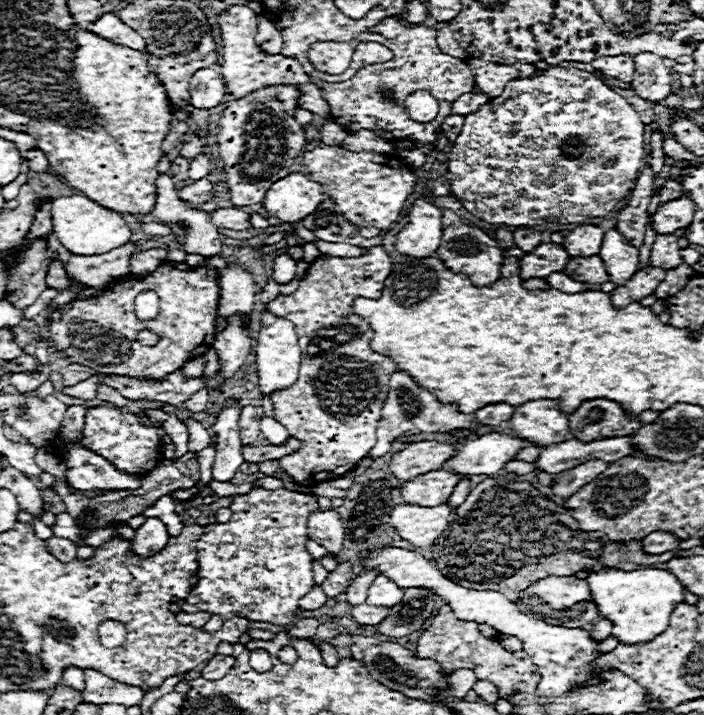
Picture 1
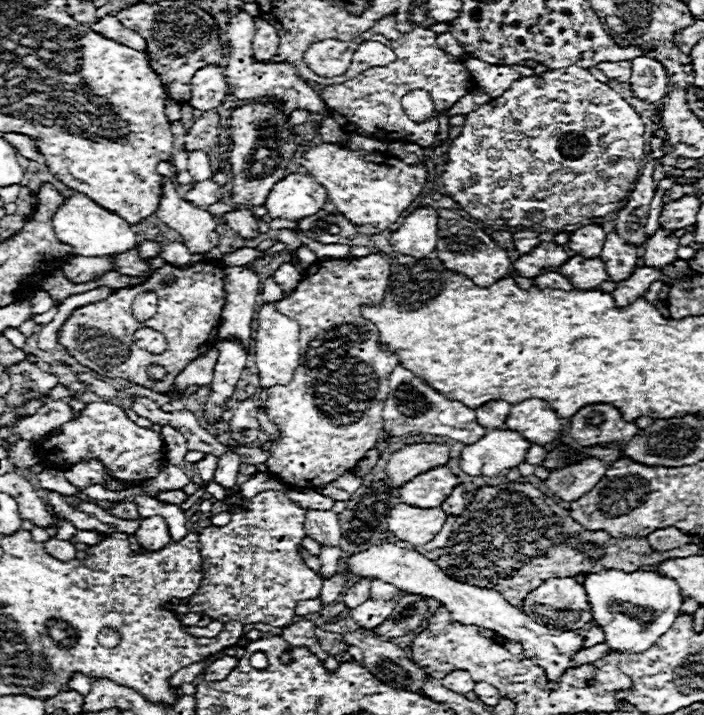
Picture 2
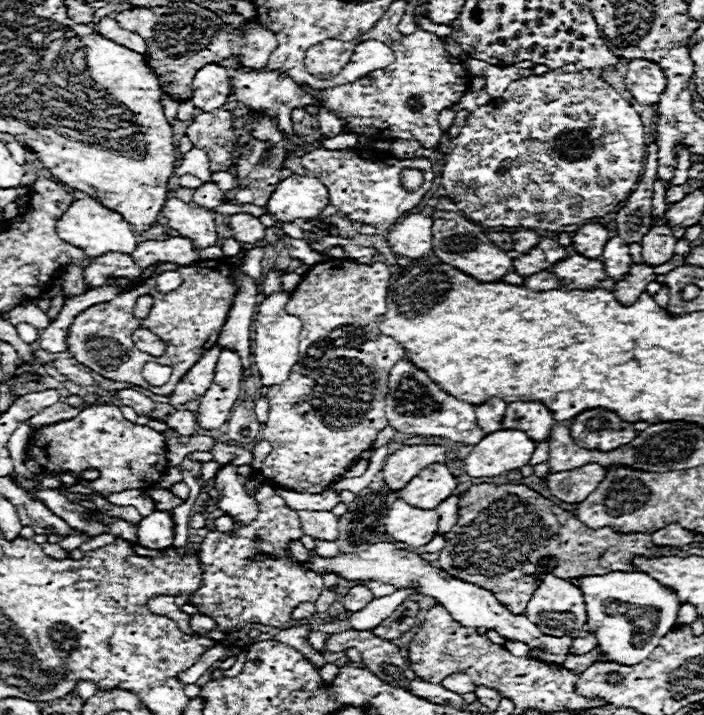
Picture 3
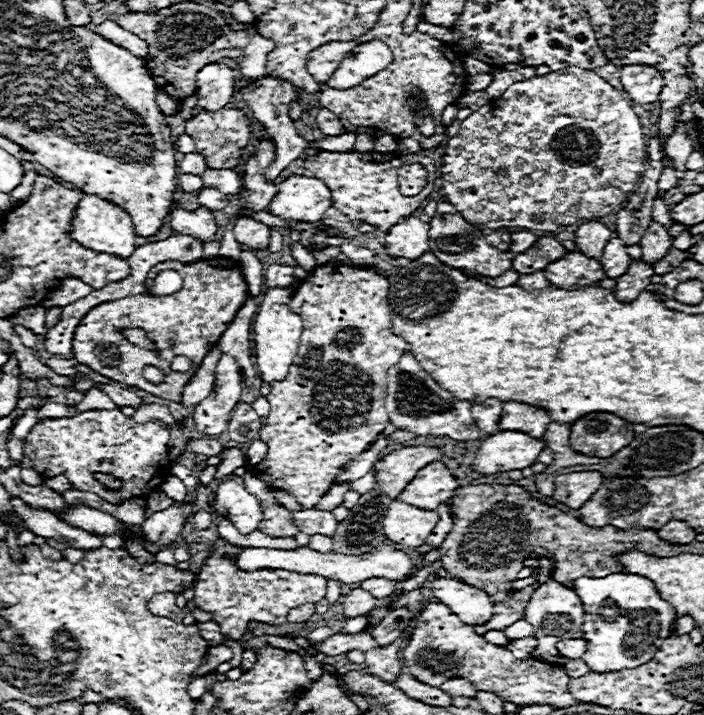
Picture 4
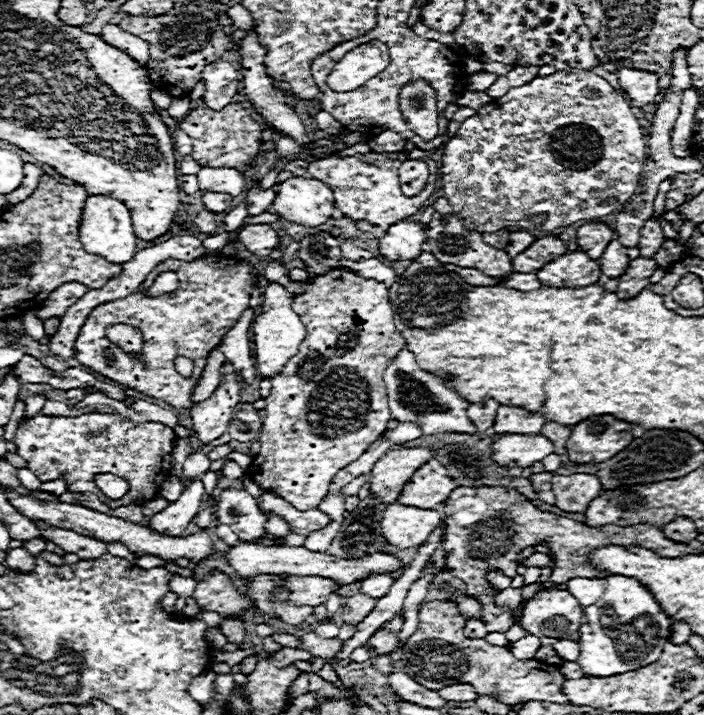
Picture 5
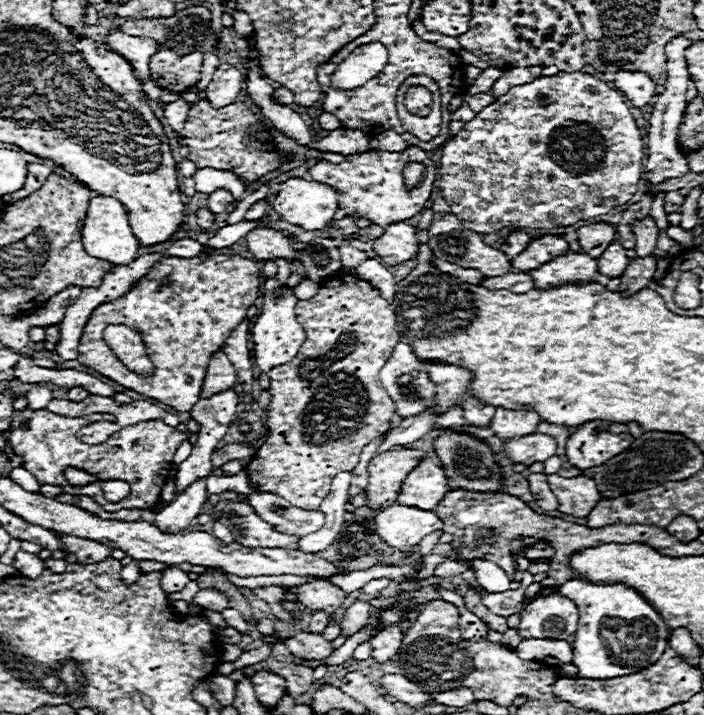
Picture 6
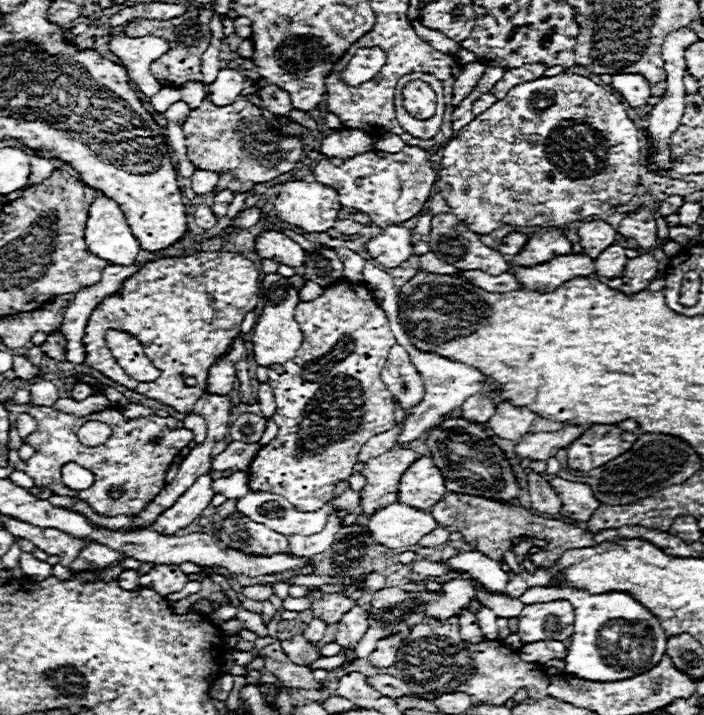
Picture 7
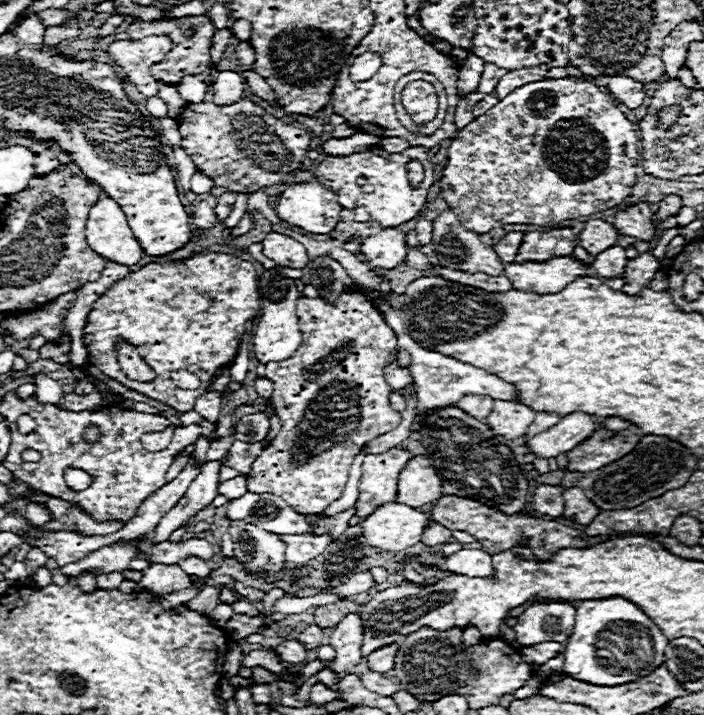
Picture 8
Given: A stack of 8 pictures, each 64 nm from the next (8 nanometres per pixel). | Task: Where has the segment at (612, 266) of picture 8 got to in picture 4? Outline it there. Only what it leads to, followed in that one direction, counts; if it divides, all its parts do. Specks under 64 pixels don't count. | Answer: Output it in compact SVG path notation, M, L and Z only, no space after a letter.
M612 238L604 246L604 254L600 256L600 264L608 278L622 276L626 272L626 268L630 266L630 262L632 262L632 258L626 254L626 246L618 238Z

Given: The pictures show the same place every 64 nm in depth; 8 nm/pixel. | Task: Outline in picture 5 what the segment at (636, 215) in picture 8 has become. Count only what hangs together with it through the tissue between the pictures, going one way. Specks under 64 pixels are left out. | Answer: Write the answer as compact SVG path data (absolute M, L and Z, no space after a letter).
M654 218L646 220L646 224L640 230L640 240L638 240L640 256L642 258L652 258L660 250L662 242L664 242L664 232L662 232L660 224Z

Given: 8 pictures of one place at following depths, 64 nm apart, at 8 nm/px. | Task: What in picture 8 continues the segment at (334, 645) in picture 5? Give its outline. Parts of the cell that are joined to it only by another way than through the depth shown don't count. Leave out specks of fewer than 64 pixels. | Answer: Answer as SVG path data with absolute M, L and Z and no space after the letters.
M284 640L274 650L276 650L276 654L280 656L282 662L290 662L290 664L298 664L306 658L306 650L300 646L298 640Z

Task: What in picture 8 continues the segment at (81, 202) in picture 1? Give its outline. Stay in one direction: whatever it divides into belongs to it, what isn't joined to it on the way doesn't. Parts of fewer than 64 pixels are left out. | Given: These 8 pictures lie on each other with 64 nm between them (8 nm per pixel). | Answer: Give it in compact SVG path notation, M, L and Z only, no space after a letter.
M100 198L92 208L86 224L88 244L106 260L134 266L142 258L142 248L134 238L122 208L112 198Z

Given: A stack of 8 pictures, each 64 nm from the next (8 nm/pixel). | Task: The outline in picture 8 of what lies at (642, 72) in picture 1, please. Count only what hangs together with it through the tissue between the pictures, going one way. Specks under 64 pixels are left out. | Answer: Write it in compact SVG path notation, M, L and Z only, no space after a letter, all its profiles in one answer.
M612 76L608 82L608 90L616 96L616 100L620 100L628 108L638 108L646 96L644 84L628 76Z

